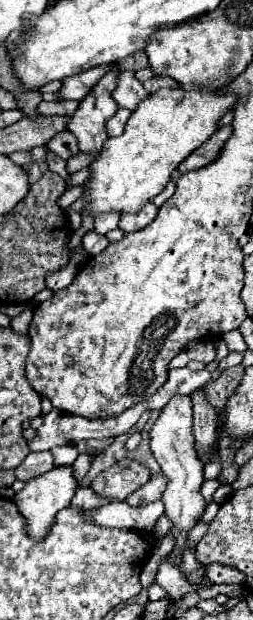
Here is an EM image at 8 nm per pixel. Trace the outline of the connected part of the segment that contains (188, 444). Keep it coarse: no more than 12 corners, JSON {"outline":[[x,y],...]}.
{"outline":[[173,397],[151,433],[169,483],[165,515],[175,549],[201,519],[203,463],[191,397]]}

